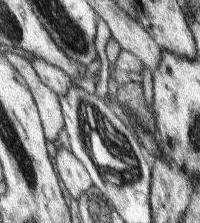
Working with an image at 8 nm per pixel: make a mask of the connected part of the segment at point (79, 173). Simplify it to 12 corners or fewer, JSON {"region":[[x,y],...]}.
{"region":[[57,146],[58,177],[72,199],[93,190],[86,168]]}

